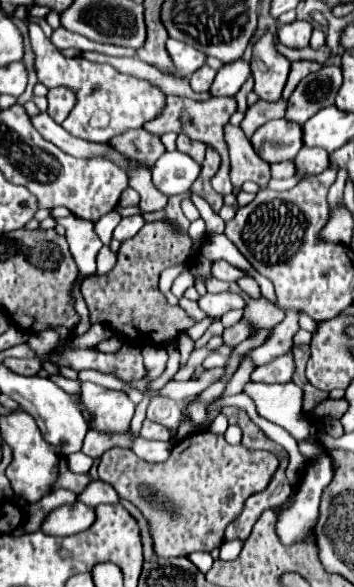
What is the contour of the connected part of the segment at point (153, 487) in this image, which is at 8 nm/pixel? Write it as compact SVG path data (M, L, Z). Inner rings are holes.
M198 431L178 441L172 447L168 461L156 463L156 465L146 463L140 457L136 457L132 449L112 447L100 459L98 477L110 483L118 491L120 497L132 501L144 513L144 517L150 521L150 531L154 537L154 551L160 557L170 558L188 557L194 551L210 553L212 549L218 549L224 543L226 527L242 513L244 501L248 499L248 495L262 491L270 483L276 469L278 469L278 457L270 451L254 451L254 449L244 449L244 445L228 445L224 435L214 435L210 431ZM140 487L150 491L150 495L154 495L156 501L142 497ZM162 503L170 503L174 511L166 509Z

